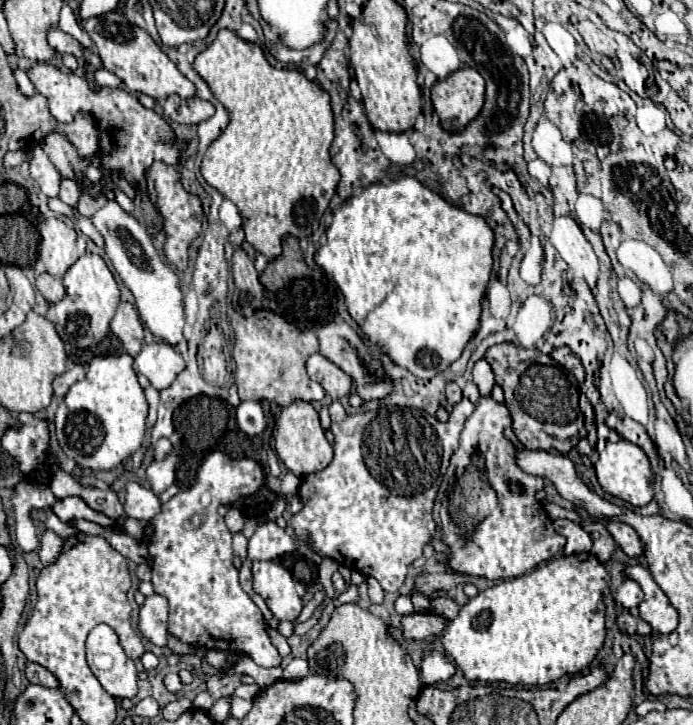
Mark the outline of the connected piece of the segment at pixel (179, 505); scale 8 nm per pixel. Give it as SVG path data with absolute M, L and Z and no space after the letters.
M213 451L201 463L195 483L179 491L169 503L163 505L161 513L151 519L153 535L147 541L153 569L155 593L167 597L169 601L169 631L183 643L201 645L209 649L221 649L227 653L245 653L261 667L281 665L281 655L271 645L269 635L263 625L263 615L251 597L241 589L237 581L237 569L233 565L231 533L227 531L223 517L217 513L219 505L235 503L239 497L255 493L263 483L263 469L253 459L229 459L227 455Z

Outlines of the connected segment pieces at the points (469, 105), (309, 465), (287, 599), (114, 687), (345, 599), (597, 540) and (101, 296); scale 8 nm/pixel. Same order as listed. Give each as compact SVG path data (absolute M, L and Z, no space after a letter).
M463 67L431 89L433 109L447 133L461 133L483 109L485 81L471 67Z
M295 401L283 407L275 425L275 449L287 471L297 475L299 479L303 479L313 471L325 469L333 457L333 447L325 439L325 431L319 423L319 413L307 401Z
M253 561L253 589L265 599L267 607L279 621L295 621L303 609L302 598L296 591L300 590L298 584L300 588L303 584L296 581L290 571L273 561Z
M97 625L89 637L87 637L87 663L93 671L93 675L99 679L103 689L115 697L115 699L133 699L137 695L137 669L133 659L129 659L123 651L121 645L117 643L117 635L113 633L111 627L107 625Z
M349 585L349 589L339 593L335 601L337 603L357 603L359 601L359 587L357 585Z
M595 521L595 523L587 525L585 531L587 531L587 533L591 535L591 539L593 539L593 549L591 549L591 553L597 555L597 559L601 559L601 563L609 561L611 555L613 555L613 551L615 551L615 541L613 541L611 533L607 531L605 523Z
M85 253L75 265L67 269L67 273L63 275L63 285L65 297L59 303L49 305L45 317L55 325L59 337L77 349L99 343L107 335L109 323L119 305L119 287L105 261L95 253Z

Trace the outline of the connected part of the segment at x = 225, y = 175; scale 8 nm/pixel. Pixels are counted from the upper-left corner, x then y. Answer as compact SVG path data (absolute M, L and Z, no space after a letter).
M221 29L215 41L197 55L193 69L207 81L215 99L231 113L227 129L209 145L203 157L201 175L211 187L237 205L243 217L247 243L267 259L275 259L281 253L283 235L289 233L301 239L309 237L319 227L319 219L335 195L341 177L329 157L333 141L329 93L317 81L309 81L301 71L273 67L257 43L245 41L229 29Z

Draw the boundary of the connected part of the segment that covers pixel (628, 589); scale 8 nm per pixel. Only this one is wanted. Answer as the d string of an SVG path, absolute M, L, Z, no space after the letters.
M625 579L619 585L619 589L615 591L615 603L619 607L623 607L623 609L635 609L635 607L639 607L641 599L643 599L641 587L635 581L631 581L631 579Z

